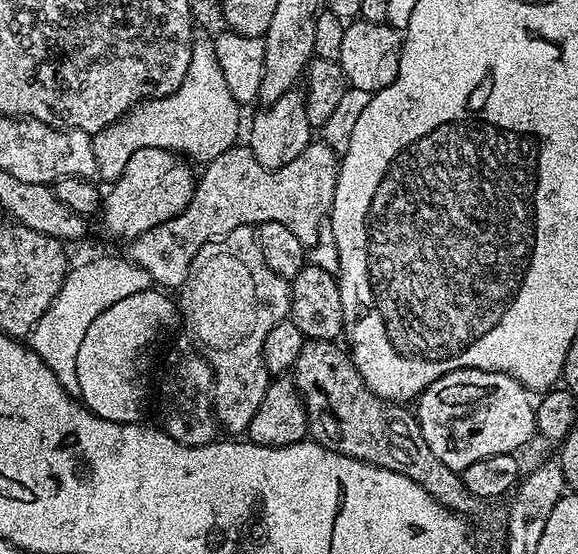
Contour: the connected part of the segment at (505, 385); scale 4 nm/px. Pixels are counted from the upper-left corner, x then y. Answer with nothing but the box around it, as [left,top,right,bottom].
[414,367,537,472]

